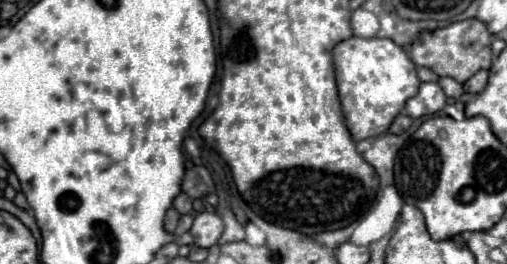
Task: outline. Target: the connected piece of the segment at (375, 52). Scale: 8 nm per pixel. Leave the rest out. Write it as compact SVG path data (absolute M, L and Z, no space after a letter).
M352 36L334 46L332 58L338 96L352 138L358 142L388 132L392 120L400 114L406 100L412 98L420 86L420 80L416 76L416 64L408 58L404 48L390 38Z

